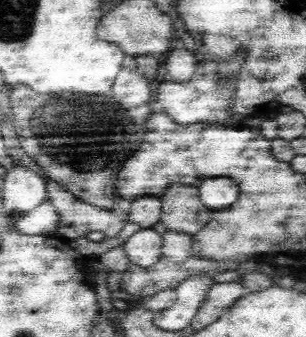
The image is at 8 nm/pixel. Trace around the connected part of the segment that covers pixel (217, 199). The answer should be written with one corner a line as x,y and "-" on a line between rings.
206,178
200,186
200,202
208,210
230,208
238,200
238,184
232,178

